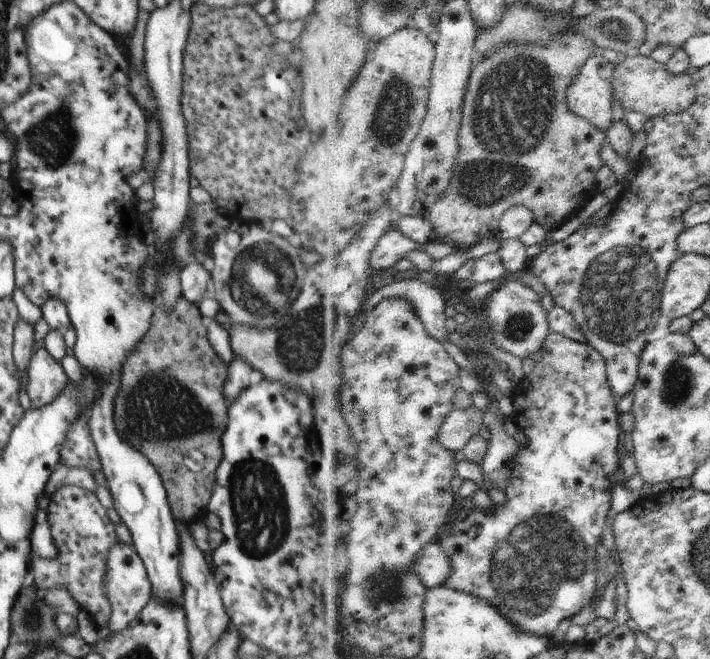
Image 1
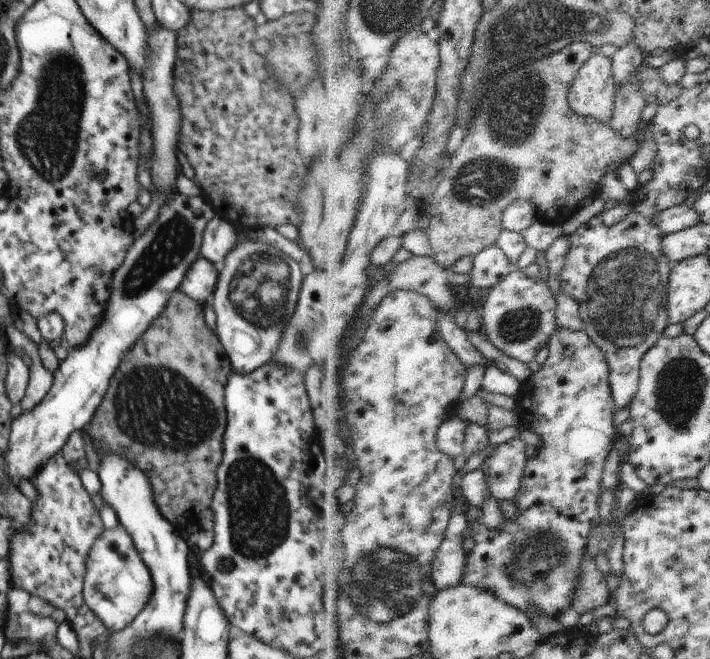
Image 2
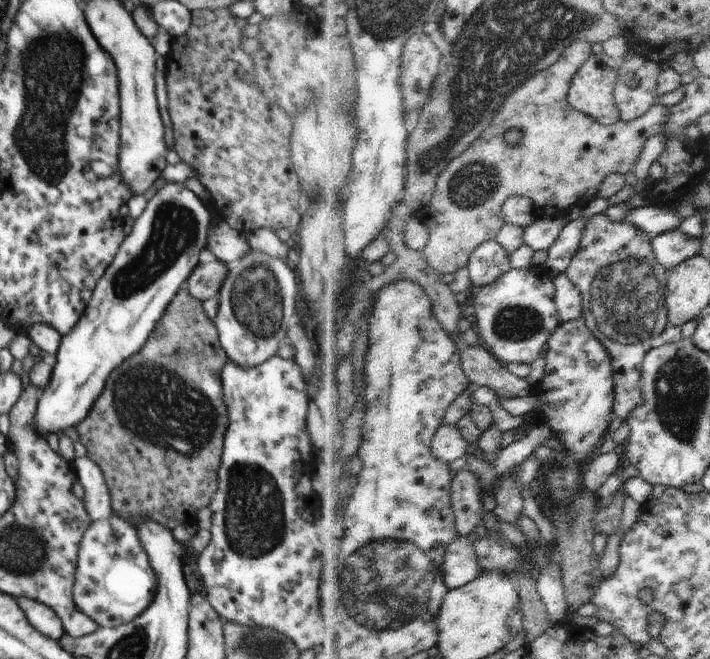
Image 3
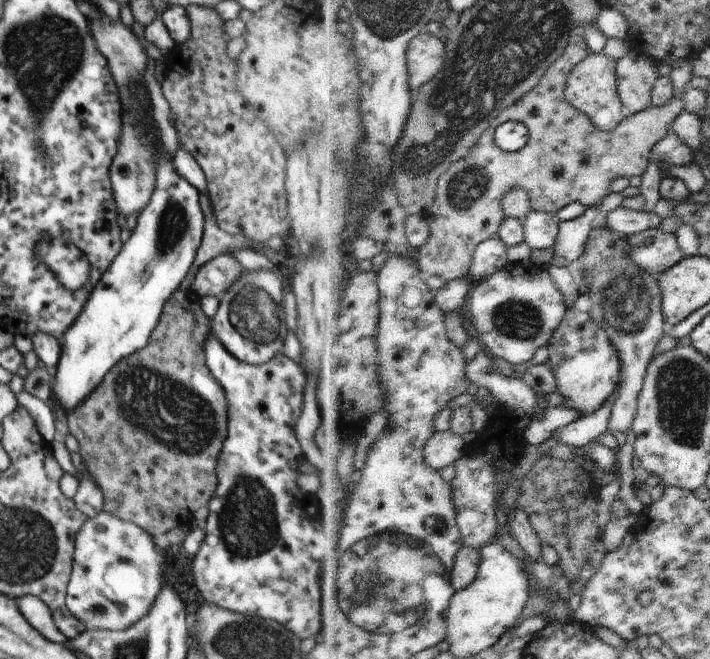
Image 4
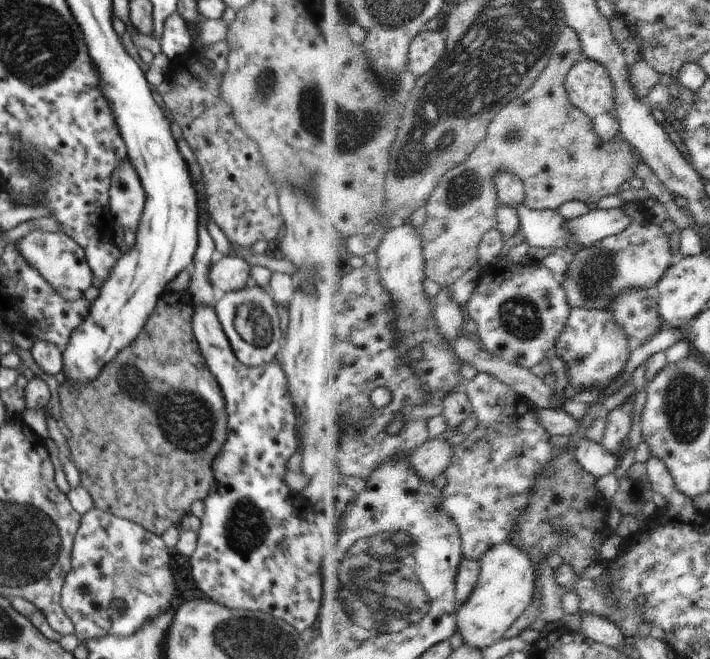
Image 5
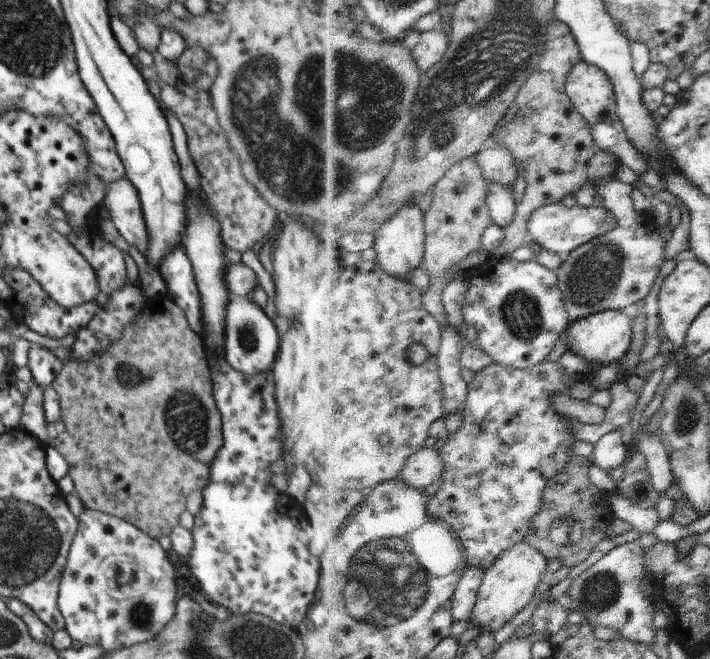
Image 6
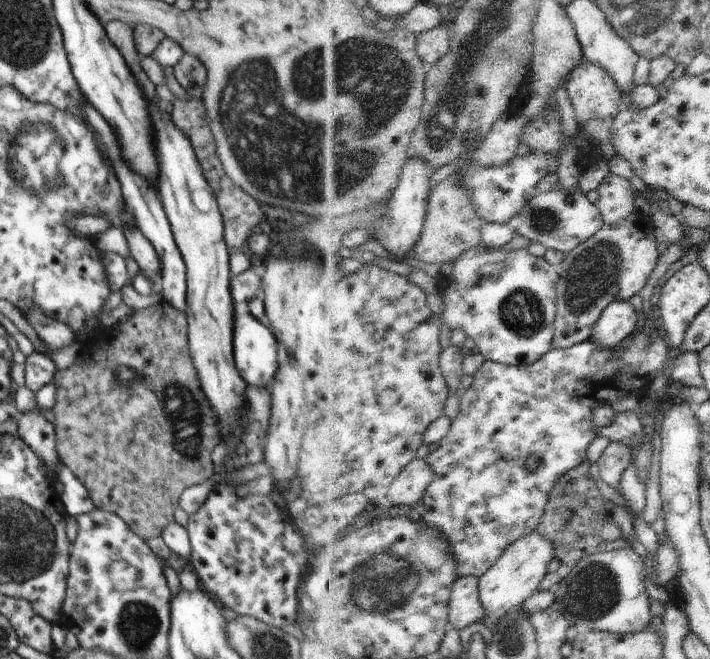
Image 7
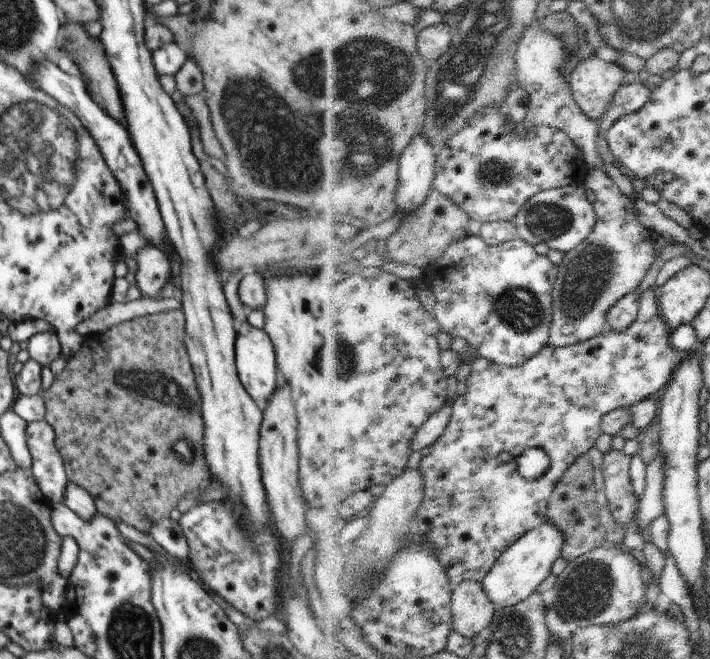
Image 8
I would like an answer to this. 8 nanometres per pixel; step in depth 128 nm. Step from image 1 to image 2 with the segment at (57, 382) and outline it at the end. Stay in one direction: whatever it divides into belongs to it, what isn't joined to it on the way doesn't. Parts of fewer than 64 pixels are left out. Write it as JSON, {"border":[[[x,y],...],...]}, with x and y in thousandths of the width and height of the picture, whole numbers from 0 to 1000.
{"border":[[[7,496],[14,530],[35,530],[45,546],[41,557],[41,578],[30,615],[34,624],[45,622],[75,584],[75,564],[62,555],[55,539],[55,524],[21,496]]]}

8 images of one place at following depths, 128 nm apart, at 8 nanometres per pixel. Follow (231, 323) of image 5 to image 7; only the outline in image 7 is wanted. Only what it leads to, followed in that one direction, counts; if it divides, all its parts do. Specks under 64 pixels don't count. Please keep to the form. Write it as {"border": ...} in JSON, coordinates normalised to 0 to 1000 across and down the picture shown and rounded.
{"border":[[[351,473],[328,480],[328,542],[341,577],[349,584],[380,586],[392,558],[390,534],[394,527],[387,507],[379,495],[372,495]]]}

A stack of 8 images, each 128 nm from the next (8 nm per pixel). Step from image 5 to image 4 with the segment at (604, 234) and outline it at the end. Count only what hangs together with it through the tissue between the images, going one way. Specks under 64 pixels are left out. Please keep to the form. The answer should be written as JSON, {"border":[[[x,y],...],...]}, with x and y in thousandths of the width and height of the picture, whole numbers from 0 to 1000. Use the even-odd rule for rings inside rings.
{"border":[[[876,313],[861,322],[849,337],[861,347],[889,358],[915,347],[930,347],[935,331],[921,320],[899,320]],[[749,320],[739,335],[739,367],[751,376],[775,376],[787,364],[792,334],[769,320]]]}

